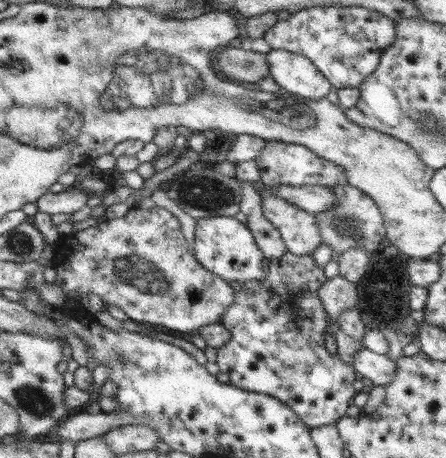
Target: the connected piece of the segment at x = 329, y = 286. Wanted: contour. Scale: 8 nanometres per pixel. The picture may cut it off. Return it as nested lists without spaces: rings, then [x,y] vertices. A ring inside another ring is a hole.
[[[338,275],[328,278],[328,281],[324,282],[323,287],[318,292],[329,319],[332,319],[329,329],[336,333],[336,331],[341,330],[338,324],[338,317],[342,315],[342,311],[358,305],[357,284]]]

